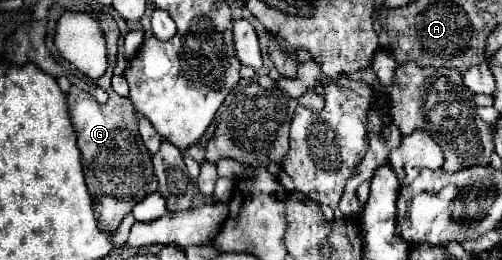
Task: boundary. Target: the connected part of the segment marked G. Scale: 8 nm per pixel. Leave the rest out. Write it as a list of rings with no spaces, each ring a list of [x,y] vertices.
[[[107,16],[102,29],[107,43],[109,57],[109,69],[96,80],[96,84],[109,94],[109,103],[99,105],[89,93],[85,91],[69,91],[67,103],[71,121],[77,133],[77,145],[81,149],[81,159],[85,163],[85,181],[91,197],[95,203],[95,215],[99,221],[99,227],[103,231],[113,233],[115,227],[119,227],[121,219],[133,209],[137,201],[147,197],[149,193],[157,191],[157,179],[153,175],[151,155],[147,147],[141,141],[141,135],[137,131],[137,117],[135,109],[129,97],[121,97],[112,90],[111,78],[117,54],[117,41],[119,29],[116,22]]]

